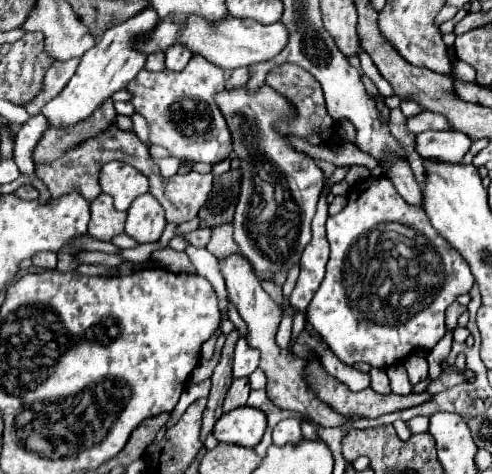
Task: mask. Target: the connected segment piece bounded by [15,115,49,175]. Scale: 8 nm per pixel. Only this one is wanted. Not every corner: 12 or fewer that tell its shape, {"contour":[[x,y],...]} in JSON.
{"contour":[[31,117],[15,137],[15,163],[33,171],[33,147],[49,125]]}

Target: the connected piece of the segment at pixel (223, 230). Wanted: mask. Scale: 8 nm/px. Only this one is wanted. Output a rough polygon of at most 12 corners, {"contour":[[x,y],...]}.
{"contour":[[229,223],[213,227],[207,249],[215,257],[239,253]]}

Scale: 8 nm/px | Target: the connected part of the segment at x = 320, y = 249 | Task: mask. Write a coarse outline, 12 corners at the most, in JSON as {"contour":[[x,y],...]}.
{"contour":[[321,191],[313,217],[313,241],[301,257],[301,275],[289,297],[292,341],[305,329],[303,311],[325,277],[327,195]]}

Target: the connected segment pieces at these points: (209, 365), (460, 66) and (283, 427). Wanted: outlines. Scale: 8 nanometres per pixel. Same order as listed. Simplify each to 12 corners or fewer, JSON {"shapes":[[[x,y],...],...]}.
{"shapes":[[[217,357],[201,361],[191,375],[191,383],[209,379]],[[455,61],[455,80],[476,82],[476,72],[464,61]],[[283,419],[273,429],[273,443],[297,443],[299,419]]]}

